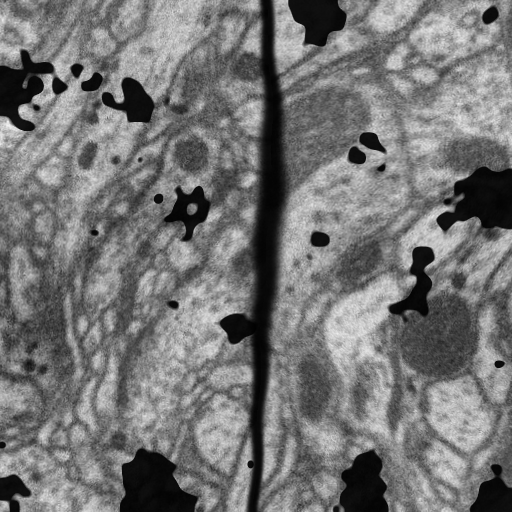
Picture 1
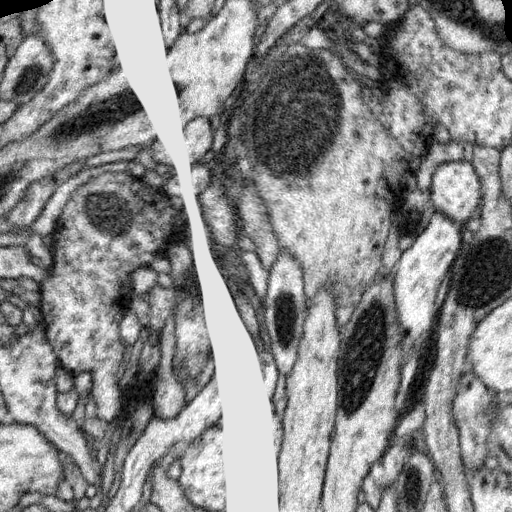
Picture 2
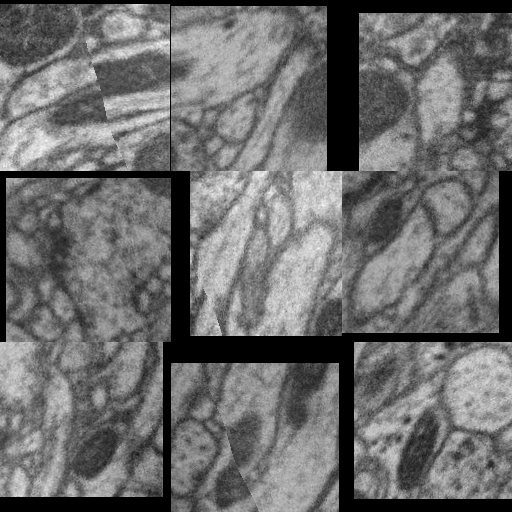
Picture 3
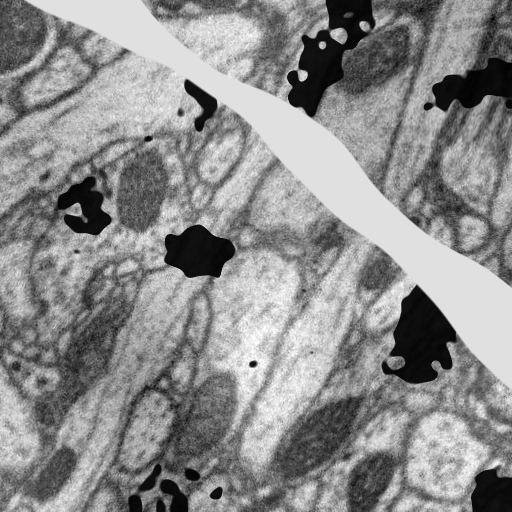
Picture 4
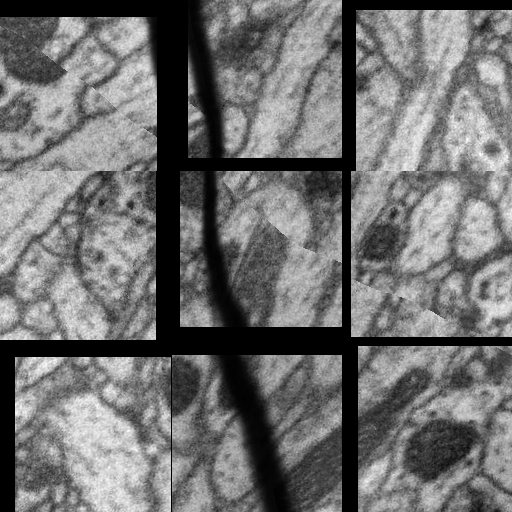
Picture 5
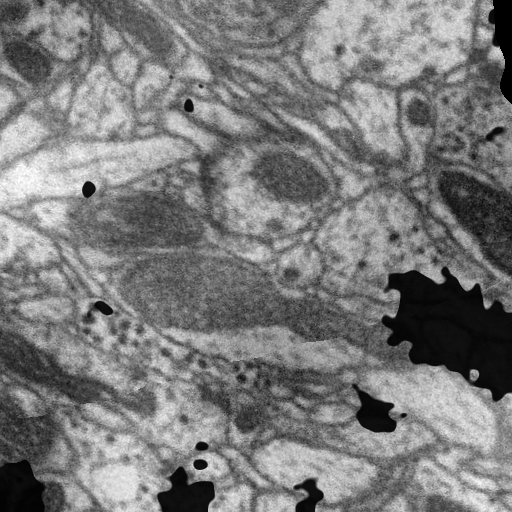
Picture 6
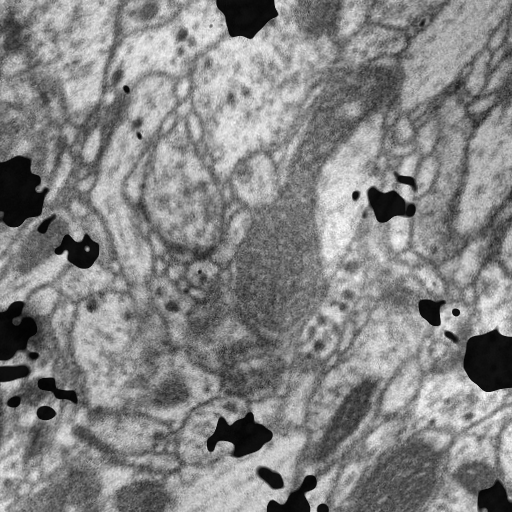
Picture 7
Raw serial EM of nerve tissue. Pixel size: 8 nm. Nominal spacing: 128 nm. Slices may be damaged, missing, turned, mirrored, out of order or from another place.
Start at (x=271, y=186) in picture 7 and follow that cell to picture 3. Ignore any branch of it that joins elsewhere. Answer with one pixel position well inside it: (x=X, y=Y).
(x=237, y=122)

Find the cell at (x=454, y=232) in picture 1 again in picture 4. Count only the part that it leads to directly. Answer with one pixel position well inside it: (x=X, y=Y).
(x=473, y=229)

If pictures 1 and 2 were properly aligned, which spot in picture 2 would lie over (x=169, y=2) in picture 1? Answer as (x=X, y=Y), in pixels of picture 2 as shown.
(x=50, y=53)

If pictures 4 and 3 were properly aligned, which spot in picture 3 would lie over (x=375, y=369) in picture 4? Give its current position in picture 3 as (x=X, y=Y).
(x=401, y=318)

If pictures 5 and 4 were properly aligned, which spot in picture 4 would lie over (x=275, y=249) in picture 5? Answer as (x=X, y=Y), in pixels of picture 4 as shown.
(x=245, y=267)

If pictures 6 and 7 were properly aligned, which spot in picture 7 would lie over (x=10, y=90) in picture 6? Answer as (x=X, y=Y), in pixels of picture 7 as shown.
(x=47, y=426)

